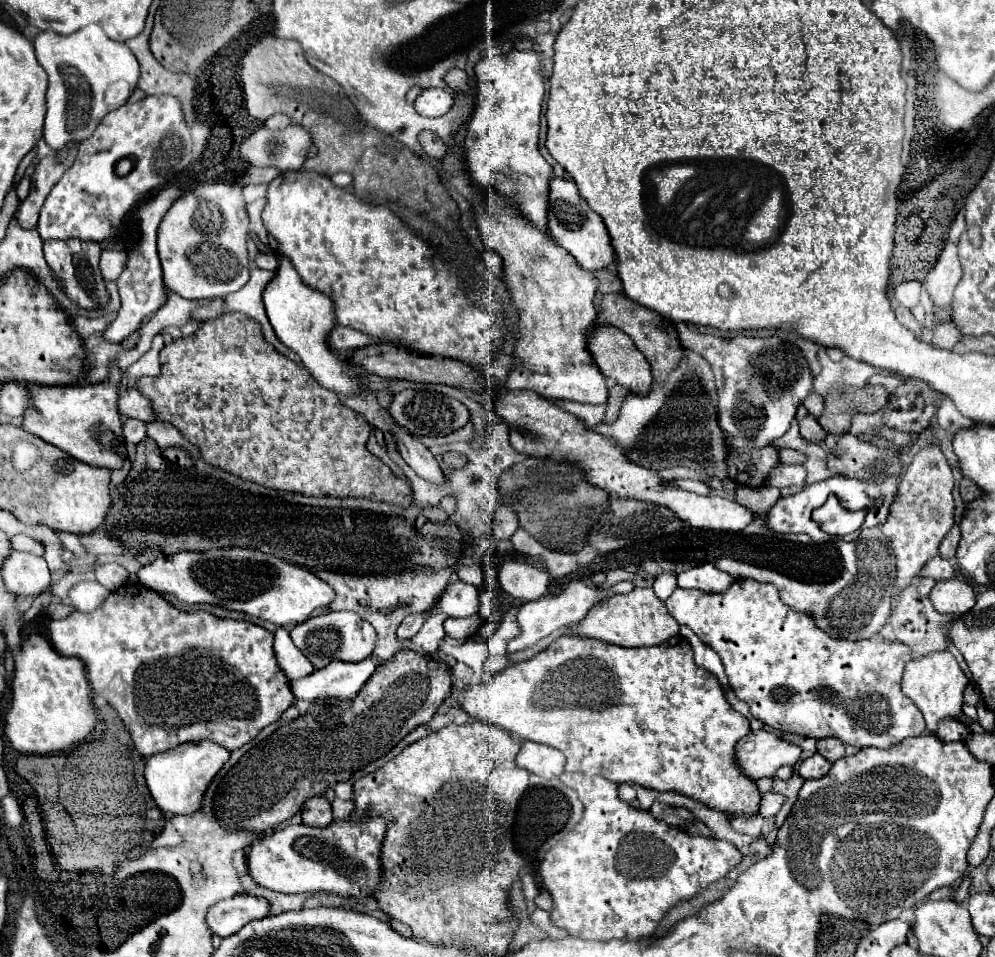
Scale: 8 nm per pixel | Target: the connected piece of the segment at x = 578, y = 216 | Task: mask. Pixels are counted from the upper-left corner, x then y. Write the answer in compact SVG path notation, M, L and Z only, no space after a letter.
M554 178L550 182L550 204L552 204L552 208L548 212L550 234L558 246L566 248L576 258L580 268L596 272L596 270L608 268L616 260L608 230L606 230L602 218L594 210L590 210L590 206L578 196L578 188L576 188L574 180Z

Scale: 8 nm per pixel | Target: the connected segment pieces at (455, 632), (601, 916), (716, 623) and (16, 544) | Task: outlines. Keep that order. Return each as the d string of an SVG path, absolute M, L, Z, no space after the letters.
M468 616L468 618L448 618L444 622L444 630L448 636L456 638L456 640L468 640L482 624L482 618L476 616Z
M562 774L560 780L578 792L584 804L584 818L570 830L556 846L552 846L542 864L540 876L544 888L550 892L554 910L550 920L554 926L566 930L574 938L584 940L640 940L656 932L660 920L682 900L690 900L712 882L724 878L740 860L740 850L716 838L692 836L686 830L672 828L656 820L650 812L624 804L618 798L618 786L602 776L590 778L584 774Z
M740 578L740 580L734 580L730 584L728 590L724 592L700 592L696 588L688 590L688 588L676 588L672 592L672 596L666 600L666 608L668 612L676 618L678 624L684 624L688 626L704 644L708 644L720 658L722 658L722 664L724 664L724 670L726 670L726 676L730 680L730 688L734 690L734 694L746 702L750 706L750 712L754 718L762 720L766 726L774 728L774 730L780 730L780 732L794 732L794 734L802 734L802 736L812 736L812 738L826 738L826 736L836 736L840 738L844 744L852 744L852 746L858 746L858 748L866 748L866 746L874 746L874 748L890 748L892 744L898 744L900 740L904 738L910 738L910 736L922 736L924 734L924 718L922 718L922 712L918 710L918 706L902 694L900 690L900 678L902 678L902 670L906 666L908 660L912 660L912 650L900 642L890 642L886 638L882 638L880 634L872 634L870 638L866 640L856 640L856 642L850 642L850 640L840 640L840 638L832 638L828 636L826 632L822 632L814 618L808 614L808 612L796 612L794 608L786 606L780 596L778 596L778 588L774 584L764 584L764 582L756 582L756 580L750 580L750 578Z
M15 535L11 538L11 546L17 551L34 551L38 556L43 556L45 553L44 547L29 536Z

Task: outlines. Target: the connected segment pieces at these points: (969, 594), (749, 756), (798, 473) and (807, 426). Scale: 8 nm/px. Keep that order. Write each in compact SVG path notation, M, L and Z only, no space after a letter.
M952 578L952 580L936 582L936 586L930 592L930 600L938 612L960 616L972 608L976 596L966 580Z
M768 730L750 732L736 746L740 770L752 780L770 778L780 766L794 766L800 760L802 748Z
M780 464L776 470L772 470L772 476L770 476L768 484L776 486L776 488L800 486L800 484L804 484L804 478L806 478L806 468L804 466Z
M806 414L802 420L798 420L798 426L800 426L800 436L812 444L822 442L828 436L826 430L818 424L818 420L812 414Z

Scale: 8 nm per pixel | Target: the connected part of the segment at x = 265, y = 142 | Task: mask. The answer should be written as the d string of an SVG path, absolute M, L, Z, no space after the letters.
M264 124L240 142L240 156L252 166L274 166L282 172L300 170L312 138L300 124L290 124L284 130L270 130Z

